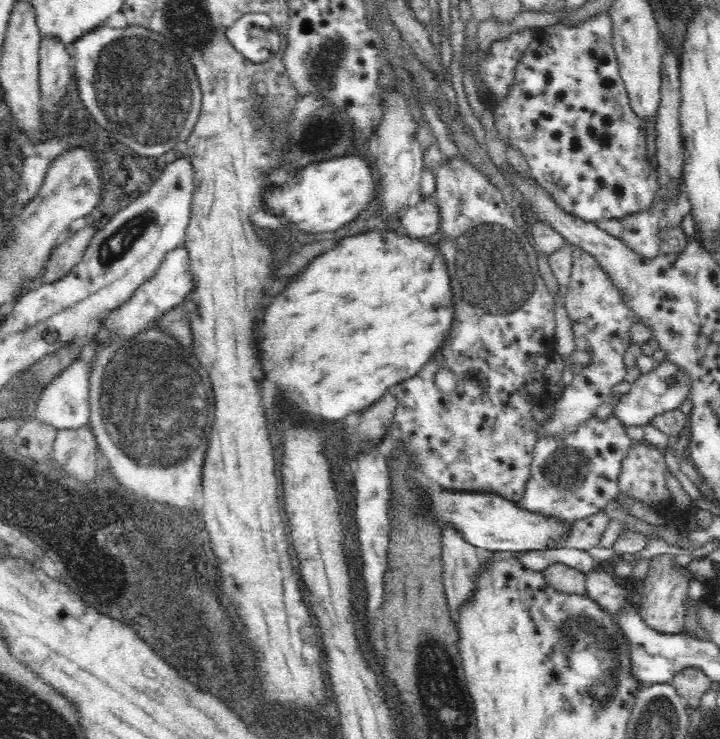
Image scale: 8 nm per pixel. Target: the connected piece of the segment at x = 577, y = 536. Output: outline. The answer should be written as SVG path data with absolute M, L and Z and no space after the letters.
M604 510L598 514L592 514L584 520L574 521L572 536L566 540L564 547L586 552L590 548L600 546L610 519L611 516L608 515L608 511Z

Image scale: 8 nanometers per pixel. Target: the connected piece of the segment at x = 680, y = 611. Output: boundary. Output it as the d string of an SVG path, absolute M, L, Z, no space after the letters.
M658 554L648 560L648 571L642 580L642 593L639 596L639 613L645 623L654 631L678 634L684 631L684 616L686 616L686 602L688 592L695 578L686 568L680 566L678 556L672 554Z

